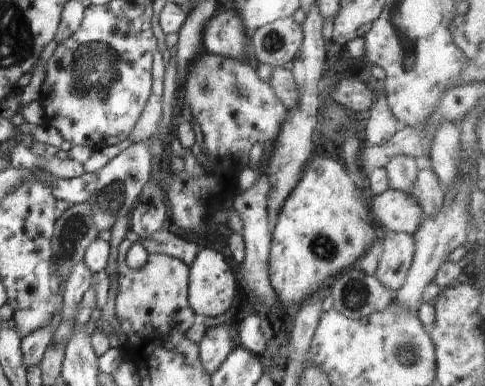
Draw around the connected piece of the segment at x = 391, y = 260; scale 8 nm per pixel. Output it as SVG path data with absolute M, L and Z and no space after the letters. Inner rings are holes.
M397 232L393 237L383 237L383 245L383 253L379 259L375 277L379 279L383 287L397 291L403 287L409 267L411 267L413 255L415 255L415 239L409 233Z

